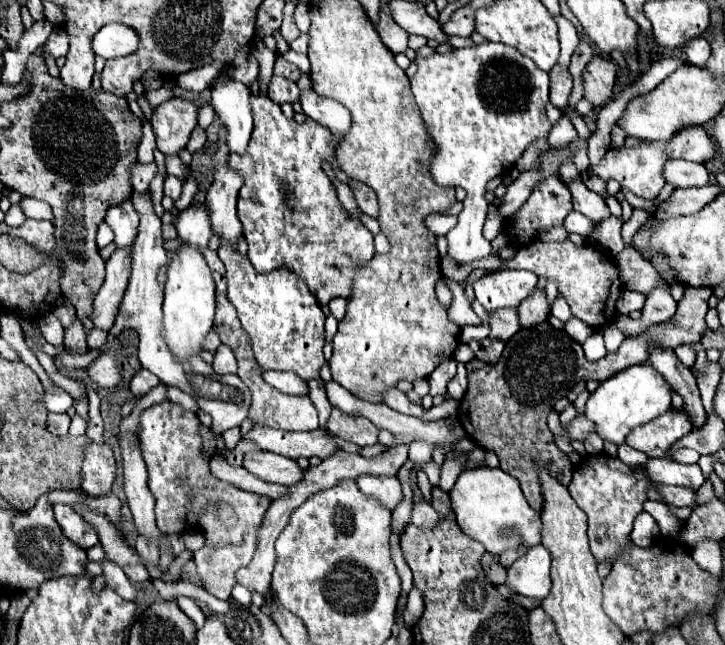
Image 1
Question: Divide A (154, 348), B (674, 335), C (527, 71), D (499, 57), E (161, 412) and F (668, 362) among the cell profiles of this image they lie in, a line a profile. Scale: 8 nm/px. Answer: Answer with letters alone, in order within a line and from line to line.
A
B
C D
E
F

